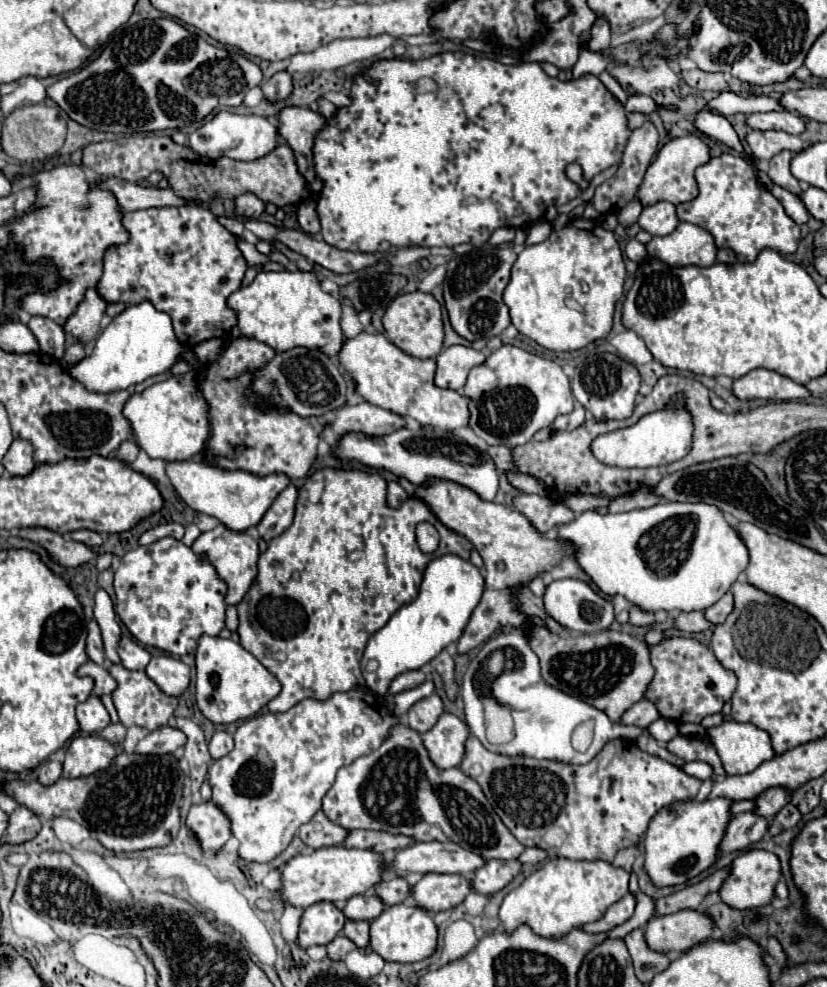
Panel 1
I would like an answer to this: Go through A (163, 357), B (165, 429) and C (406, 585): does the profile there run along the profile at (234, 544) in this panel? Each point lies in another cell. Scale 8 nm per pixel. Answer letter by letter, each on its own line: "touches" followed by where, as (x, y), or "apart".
A: apart
B: apart
C: touches (252, 583)

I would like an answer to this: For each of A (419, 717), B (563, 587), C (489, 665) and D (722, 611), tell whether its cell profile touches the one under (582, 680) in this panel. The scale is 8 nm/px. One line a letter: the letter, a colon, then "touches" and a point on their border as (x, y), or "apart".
A: apart
B: touches (591, 633)
C: touches (561, 689)
D: apart

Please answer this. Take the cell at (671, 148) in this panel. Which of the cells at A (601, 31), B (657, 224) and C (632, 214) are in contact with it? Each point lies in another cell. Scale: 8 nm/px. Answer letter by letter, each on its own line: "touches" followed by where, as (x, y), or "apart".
A: apart
B: touches (660, 201)
C: touches (640, 201)

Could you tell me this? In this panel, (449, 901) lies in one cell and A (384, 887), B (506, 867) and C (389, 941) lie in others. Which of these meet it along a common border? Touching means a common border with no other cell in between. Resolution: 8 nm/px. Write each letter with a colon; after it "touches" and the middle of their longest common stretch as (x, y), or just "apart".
A: touches (412, 893)
B: touches (470, 883)
C: touches (423, 908)

